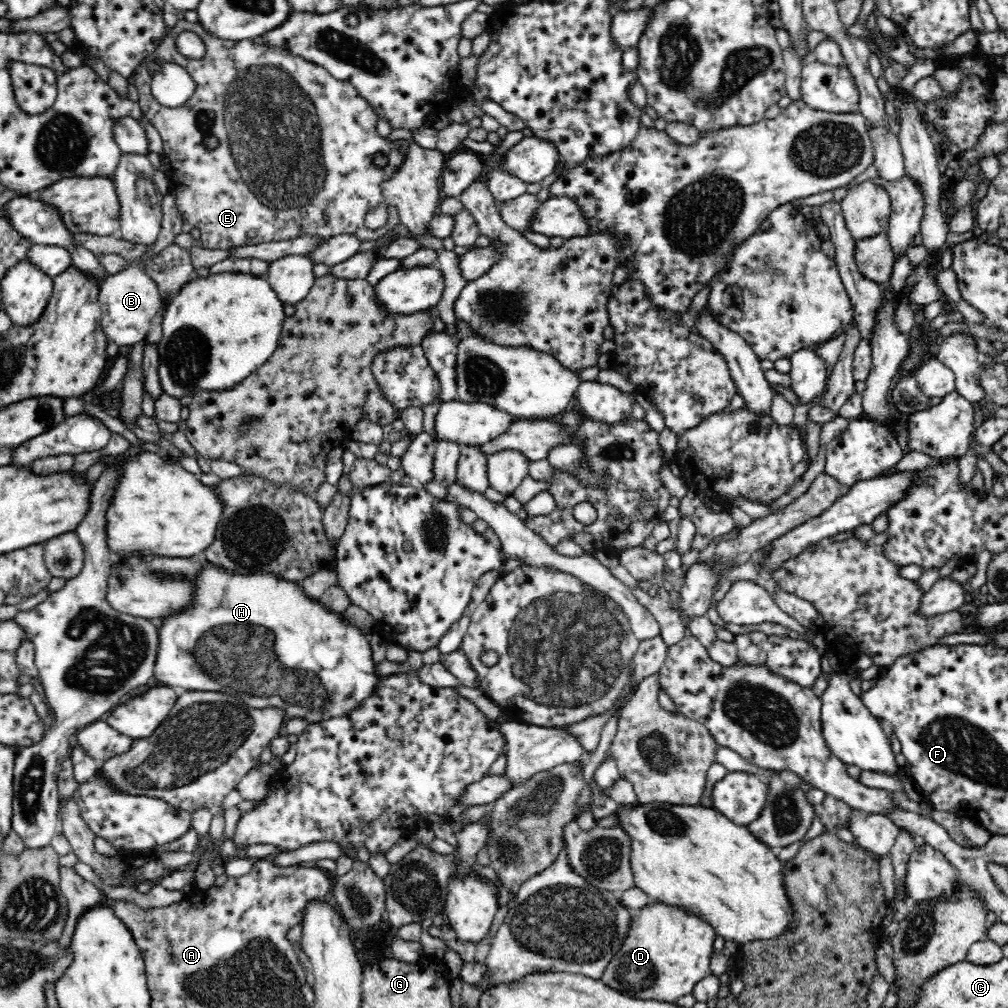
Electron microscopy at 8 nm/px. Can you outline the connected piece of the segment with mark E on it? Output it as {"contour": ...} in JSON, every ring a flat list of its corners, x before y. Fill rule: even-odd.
{"contour":[[186,19,178,20,174,27,168,29,162,42,159,43,156,50,149,56,159,60,161,63,176,62,179,60,176,49,174,48,174,42,178,34,184,31,192,31,202,38,204,45,206,45,206,56,200,58,200,60,194,60,193,58,181,60,182,68,190,74,196,83,194,93,183,106,168,108,158,103,150,90,151,74,145,60,136,67,133,77,138,90,139,107,149,119,152,127,158,130,163,142,160,160,162,169,168,178,170,192,175,197,175,203,182,216,184,216,184,221,193,227,199,228,202,247,211,248,212,250,224,250,233,247,262,244,264,241,278,242,284,239,295,239,304,235,322,237,326,240,339,234,354,234,364,242,380,238,380,236,387,234,387,232,393,230,394,226,398,226,401,223,397,208,388,205,388,222,384,226,376,230,370,230,364,226,364,217,366,214,370,210,378,208,378,204,382,204,383,194,381,184,386,179,389,179,393,175,393,172,402,164,409,144,406,140,388,141,378,135,376,128,377,121,379,120,378,115,366,102,366,99,362,98,361,94,358,94,358,91,350,82,334,78,323,66,316,65,314,62,308,62,306,59,290,53,288,49,272,47,268,43,254,41,253,39,237,41,222,39,207,31,200,21,189,22],[280,124,282,124,282,142,264,142,264,140,280,140],[206,136,213,136,217,140,216,148,208,149,206,147,206,143,204,143],[378,152,382,152,388,158,386,166,378,167,374,164,374,156]]}

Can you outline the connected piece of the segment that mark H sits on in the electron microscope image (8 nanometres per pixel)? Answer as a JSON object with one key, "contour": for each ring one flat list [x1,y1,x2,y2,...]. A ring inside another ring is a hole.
{"contour":[[212,564,204,567,193,580,195,593,192,604,182,612,170,613,163,618,162,625,158,628,159,645,153,669,154,680,179,691,220,691,235,696,252,708,264,709,266,706,273,706,283,710,287,718,305,718,309,724,318,724,318,722,322,722,326,718,334,718,334,716,346,716,376,692,376,685,382,682,383,676,376,675,378,674,376,666,379,663,372,659,370,640,366,638,360,628,350,625,342,617,342,614,331,612,321,606,318,599,313,600,306,595,304,589,295,581,275,574,228,574,226,570,228,570,226,567]]}

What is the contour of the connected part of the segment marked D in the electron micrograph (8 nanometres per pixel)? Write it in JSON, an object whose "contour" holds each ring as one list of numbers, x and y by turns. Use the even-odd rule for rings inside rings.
{"contour":[[651,901,631,916,627,935,625,940,619,943,619,952,614,954,614,958,607,964,606,970,600,978,603,983,606,983,606,986,626,996,675,1003,680,996,692,994,697,982,712,975,709,966,710,958,716,952,714,941,717,933,706,919,698,917,692,911,686,911,686,909,660,901]]}

